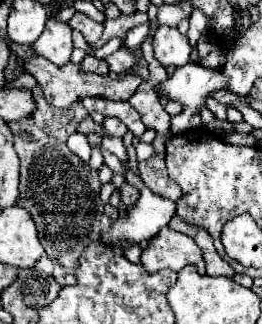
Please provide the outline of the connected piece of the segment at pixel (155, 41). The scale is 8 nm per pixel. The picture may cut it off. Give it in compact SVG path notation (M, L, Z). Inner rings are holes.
M160 26L156 34L152 36L152 46L154 46L154 56L156 60L166 68L166 66L182 66L190 62L190 42L184 34L178 32L174 26Z

